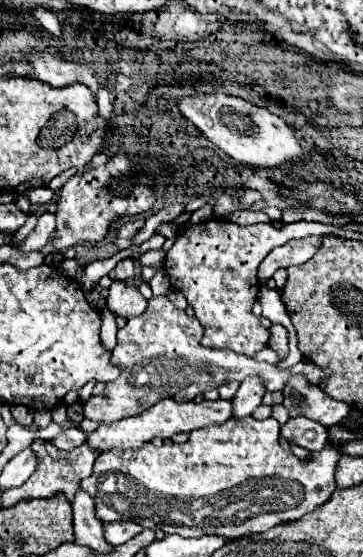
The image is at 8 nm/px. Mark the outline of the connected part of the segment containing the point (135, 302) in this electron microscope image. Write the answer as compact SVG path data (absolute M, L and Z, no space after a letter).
M115 280L111 284L111 288L109 288L107 306L117 316L131 318L131 316L139 316L139 314L143 314L147 310L147 300L141 296L141 292L137 290L137 286Z

